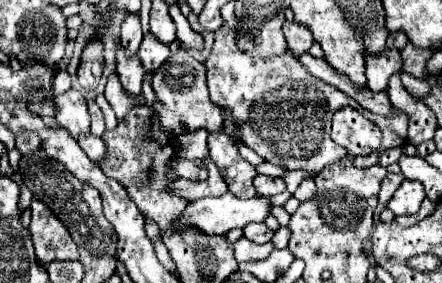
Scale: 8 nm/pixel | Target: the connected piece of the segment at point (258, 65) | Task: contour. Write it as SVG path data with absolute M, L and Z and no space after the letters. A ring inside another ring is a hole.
M222 25L216 33L210 57L206 61L208 71L208 89L210 99L218 103L220 107L230 107L234 111L236 123L240 123L240 137L244 139L244 145L254 149L262 159L274 165L282 165L286 169L308 169L308 171L322 171L332 163L338 163L346 157L344 149L338 147L330 139L330 123L336 109L344 107L344 93L338 89L332 89L332 85L312 77L300 63L288 65L288 55L278 57L252 57L246 51L242 51L236 43L236 31Z

